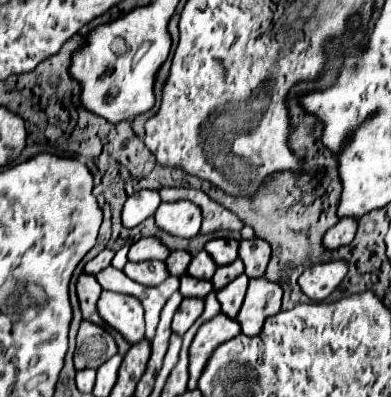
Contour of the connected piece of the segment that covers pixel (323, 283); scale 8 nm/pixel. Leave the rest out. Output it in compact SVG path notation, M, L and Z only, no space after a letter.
M345 259L313 265L299 277L301 291L313 301L323 301L341 285L347 271L349 263Z

